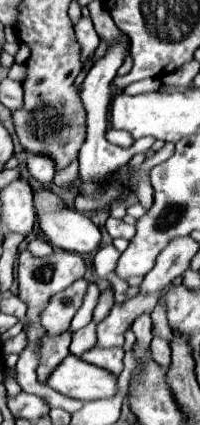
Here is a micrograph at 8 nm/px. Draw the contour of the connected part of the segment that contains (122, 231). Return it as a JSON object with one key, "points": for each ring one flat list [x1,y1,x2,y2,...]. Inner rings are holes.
{"points":[[109,217,109,221,107,221,107,233,109,233,113,239,123,237,123,239,129,241,129,239,135,235,135,227,133,227,133,225,127,225,123,219,113,219,113,217]]}

